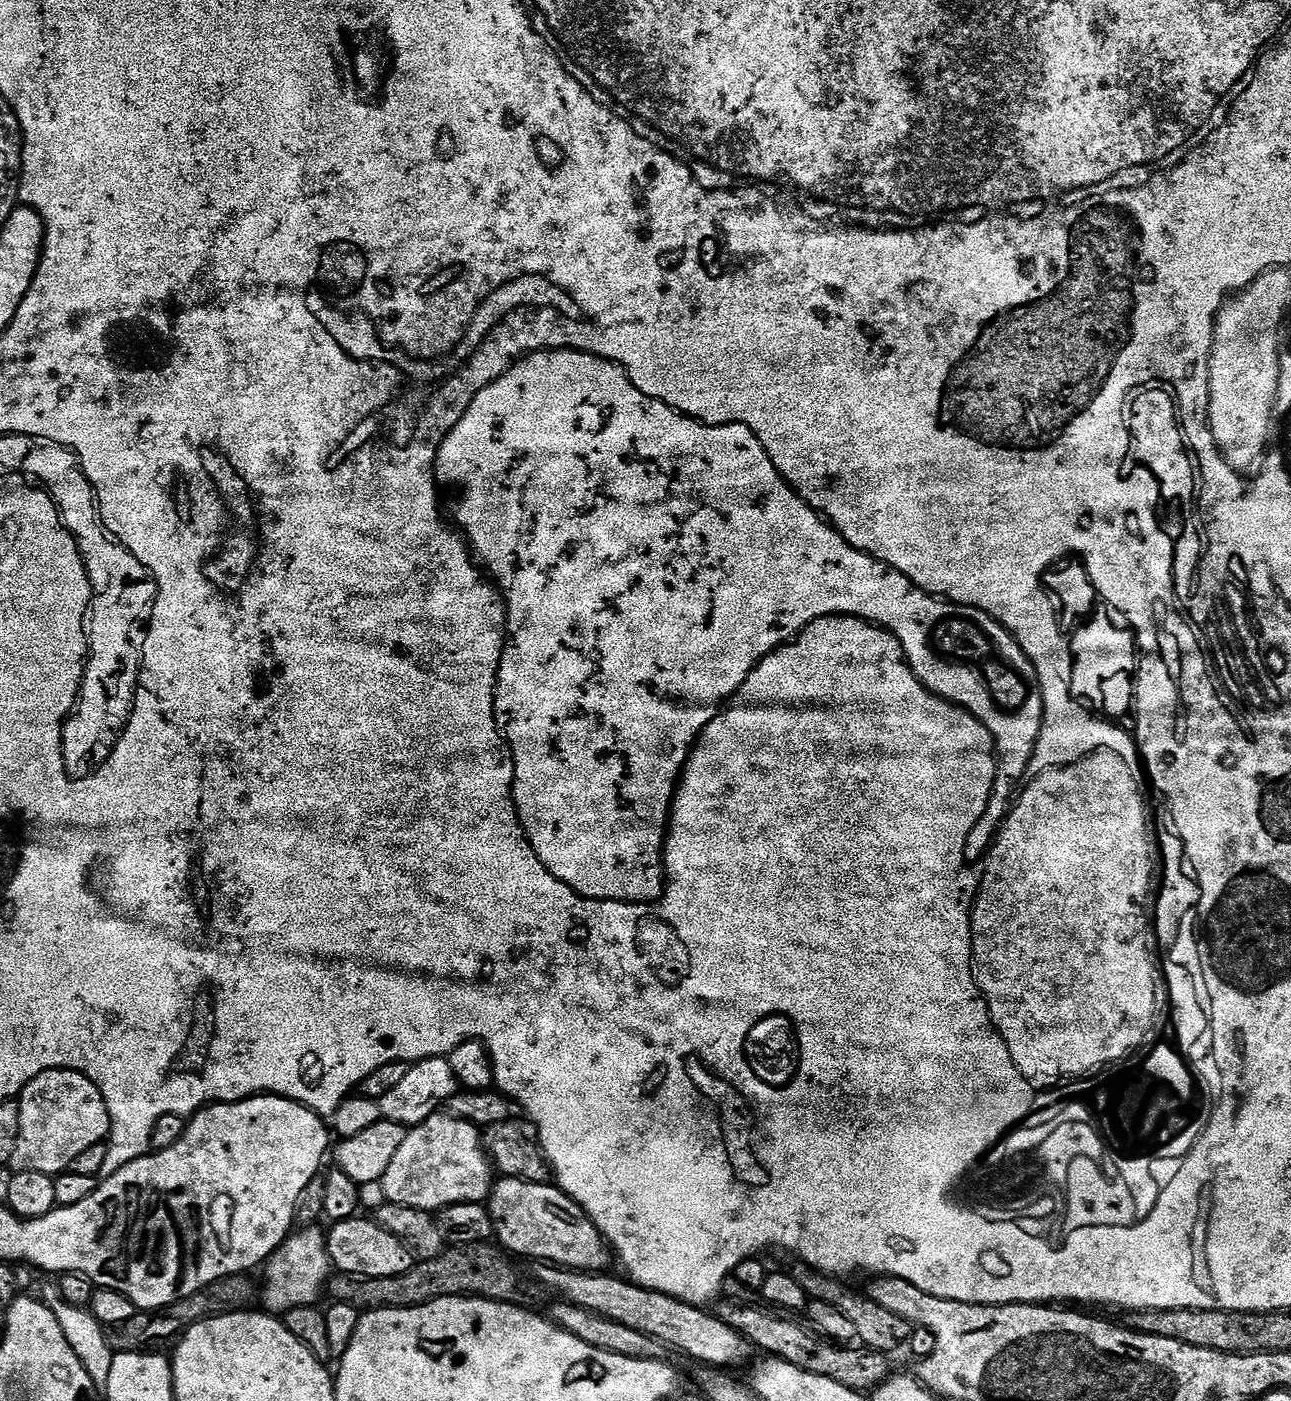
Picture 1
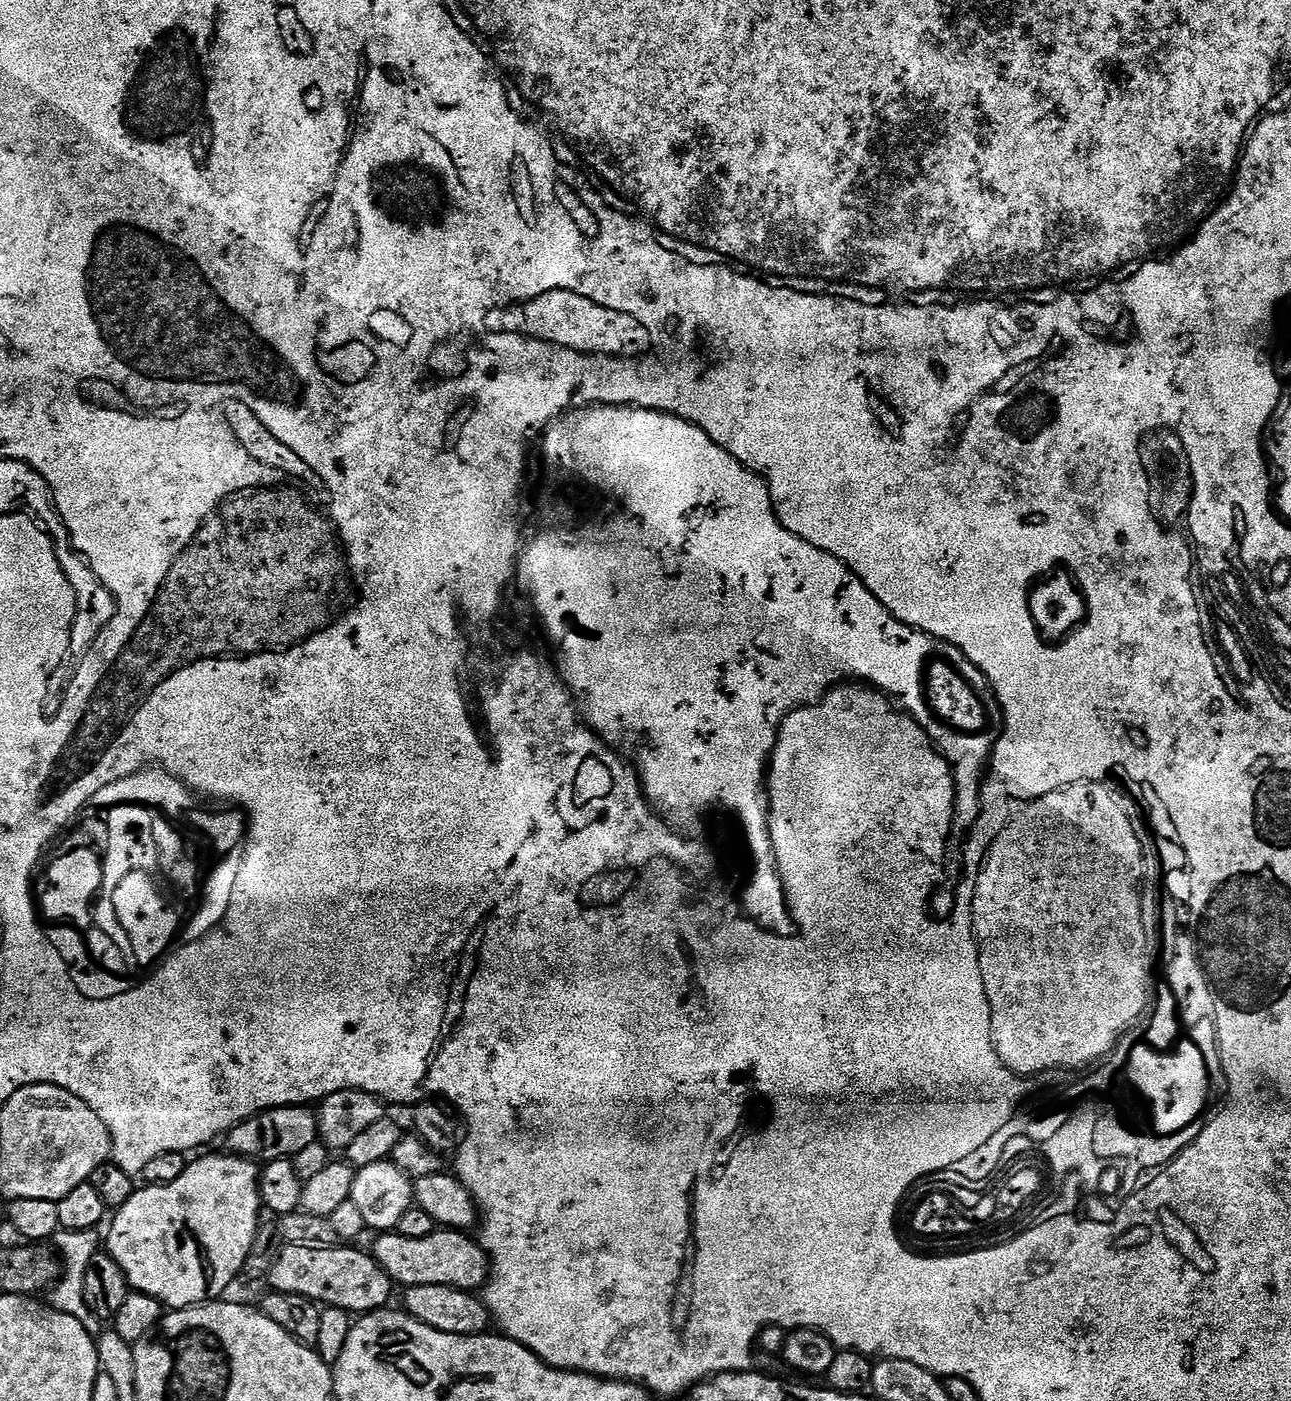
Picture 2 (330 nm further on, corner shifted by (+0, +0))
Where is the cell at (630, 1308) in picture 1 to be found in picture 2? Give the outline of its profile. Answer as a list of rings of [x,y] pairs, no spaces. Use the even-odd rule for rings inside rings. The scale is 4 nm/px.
[[[437,1230],[426,1238],[406,1238],[399,1234],[380,1234],[375,1238],[376,1261],[400,1286],[454,1286],[480,1290],[489,1283],[490,1261],[484,1248],[471,1235],[460,1230]]]

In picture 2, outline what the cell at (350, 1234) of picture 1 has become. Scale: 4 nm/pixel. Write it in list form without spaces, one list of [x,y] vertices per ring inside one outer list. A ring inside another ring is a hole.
[[[284,1246],[280,1249],[280,1255],[277,1256],[272,1271],[268,1273],[267,1283],[272,1283],[271,1287],[278,1292],[289,1292],[290,1294],[302,1294],[306,1298],[316,1301],[321,1306],[329,1308],[341,1308],[353,1314],[367,1314],[369,1312],[379,1312],[389,1307],[388,1299],[392,1296],[392,1288],[394,1289],[394,1281],[386,1274],[386,1270],[380,1263],[376,1261],[375,1255],[363,1252],[362,1249],[356,1248],[360,1246],[337,1246],[335,1248],[307,1248],[306,1246]]]

